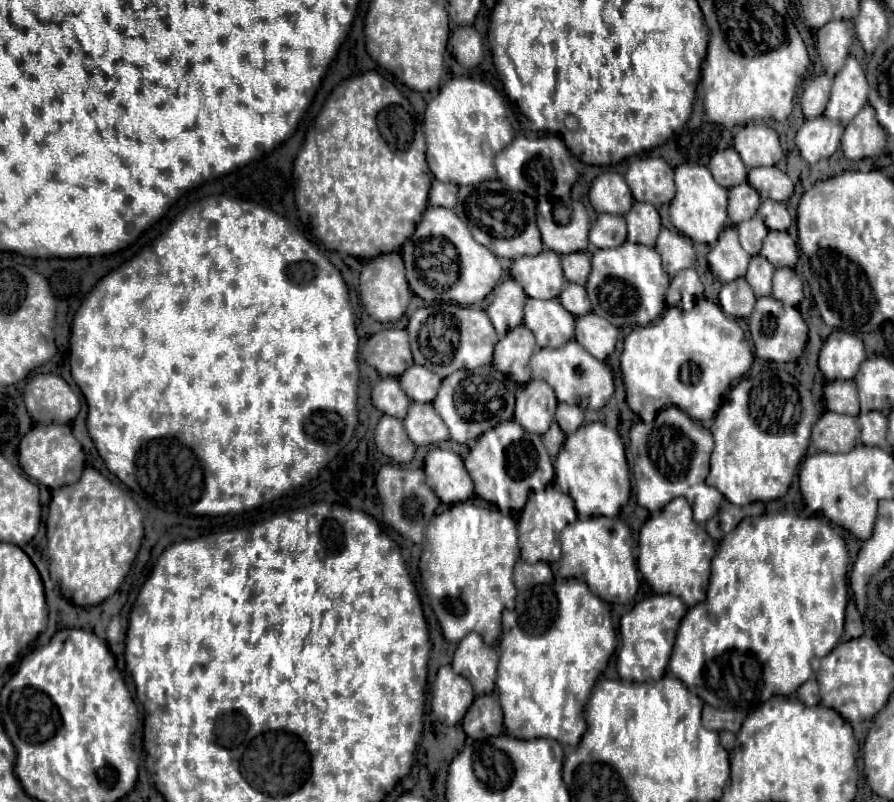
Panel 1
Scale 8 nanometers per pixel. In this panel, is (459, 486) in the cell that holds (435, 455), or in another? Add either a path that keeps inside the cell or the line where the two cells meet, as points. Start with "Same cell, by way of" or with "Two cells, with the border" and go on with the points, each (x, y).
Same cell, by way of (448, 468)

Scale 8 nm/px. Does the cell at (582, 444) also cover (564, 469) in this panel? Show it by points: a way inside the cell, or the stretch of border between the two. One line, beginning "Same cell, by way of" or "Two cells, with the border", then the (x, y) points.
Same cell, by way of (576, 457)

